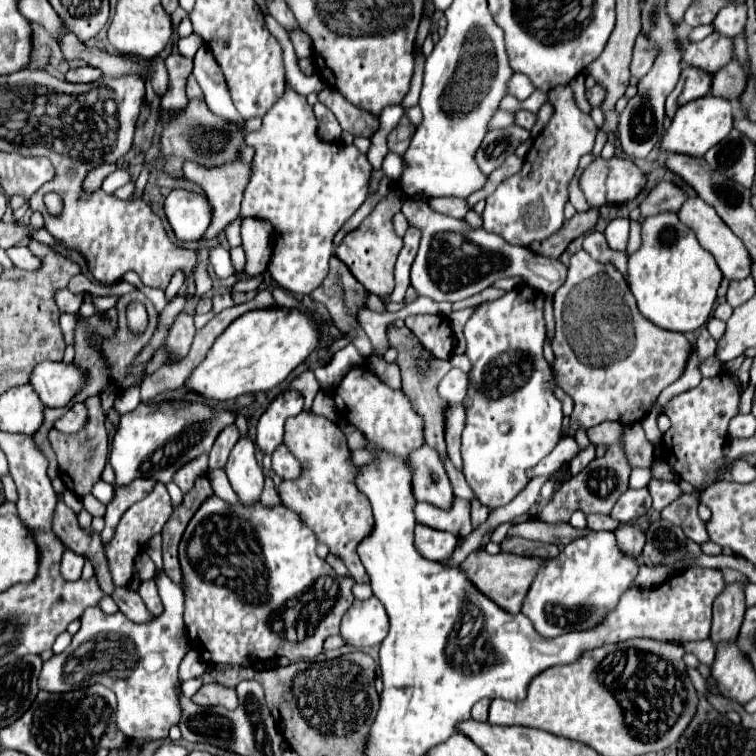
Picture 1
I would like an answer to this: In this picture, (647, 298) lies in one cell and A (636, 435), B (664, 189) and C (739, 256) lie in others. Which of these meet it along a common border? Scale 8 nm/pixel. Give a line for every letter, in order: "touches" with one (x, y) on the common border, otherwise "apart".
A: apart
B: touches (660, 212)
C: touches (700, 244)

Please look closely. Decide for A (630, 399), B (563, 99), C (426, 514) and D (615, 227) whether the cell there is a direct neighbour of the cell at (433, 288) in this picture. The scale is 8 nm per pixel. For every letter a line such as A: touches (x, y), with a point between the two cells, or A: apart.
A: touches (564, 282)
B: touches (504, 238)
C: apart
D: apart

